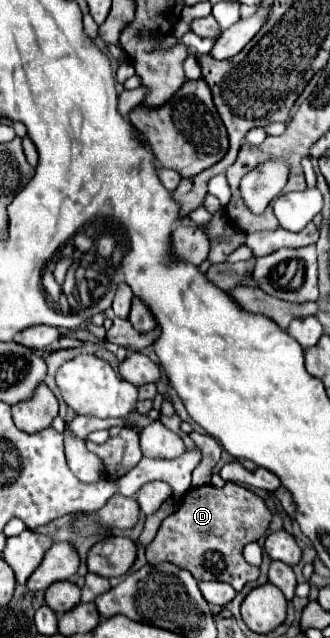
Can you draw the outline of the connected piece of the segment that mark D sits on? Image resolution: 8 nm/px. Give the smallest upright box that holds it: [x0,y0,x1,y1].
[147,481,271,593]

